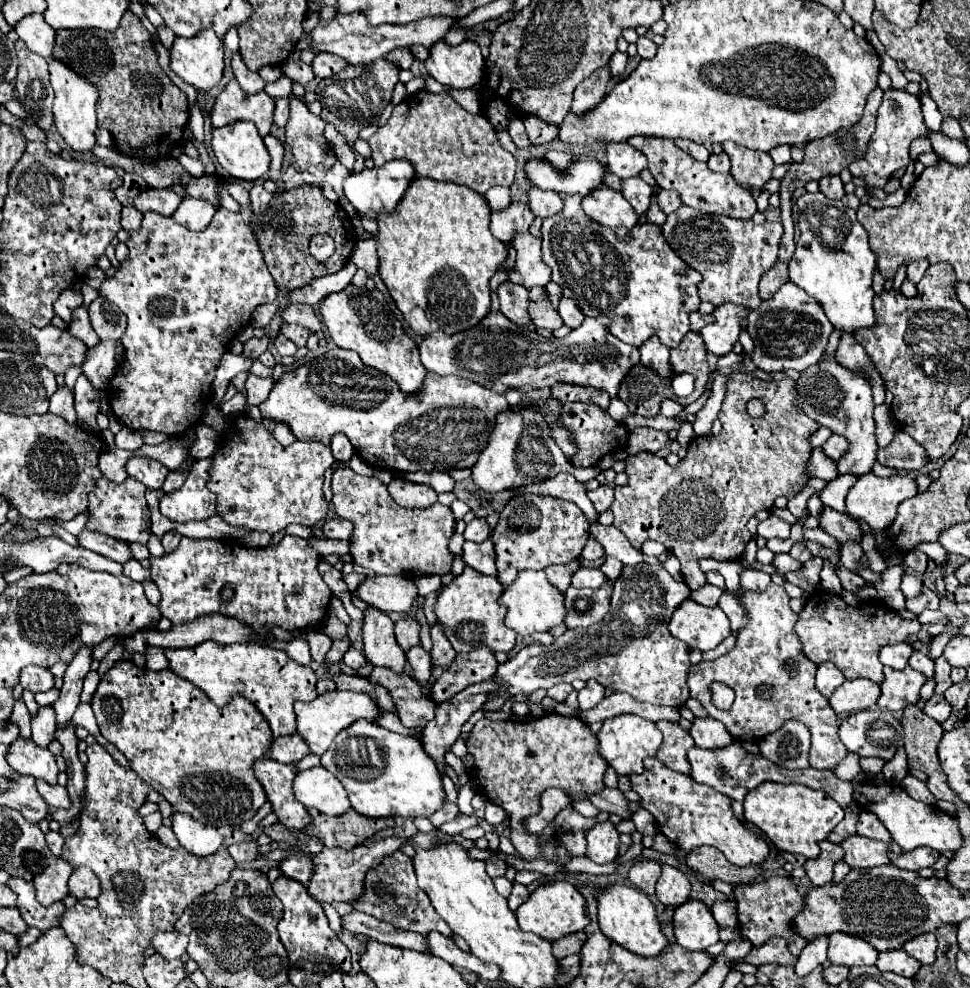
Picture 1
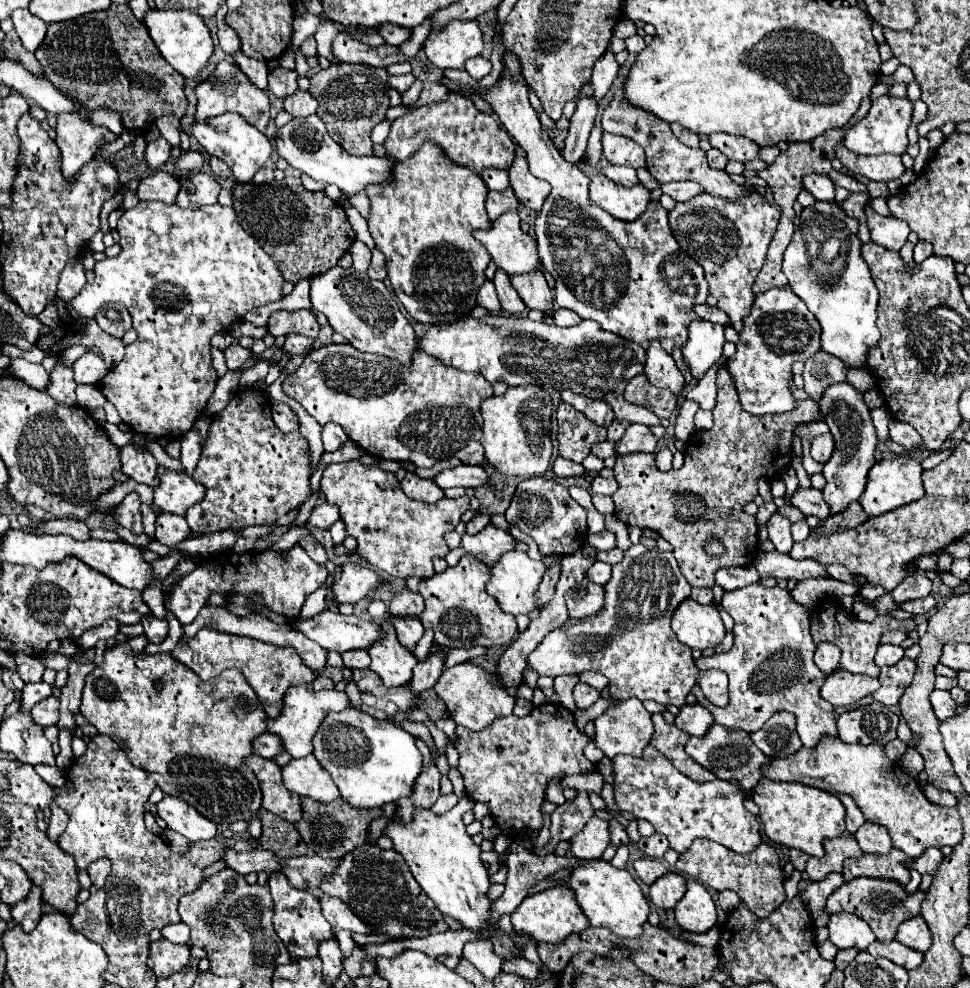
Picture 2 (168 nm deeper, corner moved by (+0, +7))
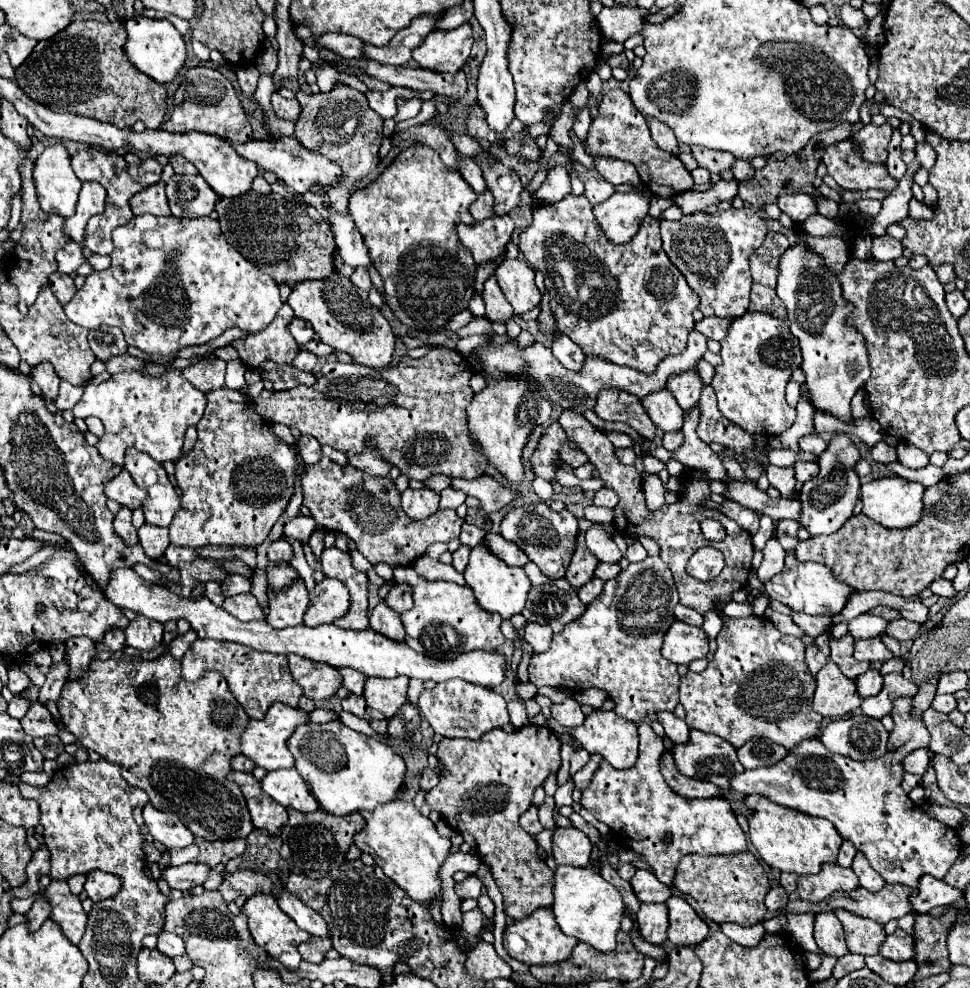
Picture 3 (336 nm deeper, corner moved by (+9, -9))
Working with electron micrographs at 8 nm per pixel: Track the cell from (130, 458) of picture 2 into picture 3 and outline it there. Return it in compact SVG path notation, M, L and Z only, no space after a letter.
M122 468L122 472L120 472L112 482L106 484L104 494L106 494L110 500L116 500L118 504L122 504L122 506L126 506L126 508L130 508L130 510L140 508L142 502L144 502L144 498L146 498L146 492L144 492L142 488L138 488L138 486L130 480L130 476L128 476L128 472L126 472L124 468Z

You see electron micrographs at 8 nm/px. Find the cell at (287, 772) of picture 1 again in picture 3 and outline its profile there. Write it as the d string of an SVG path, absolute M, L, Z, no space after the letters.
M230 772L228 780L236 782L246 798L246 806L252 816L252 824L256 828L262 828L270 834L280 834L282 826L288 822L286 808L278 802L274 802L262 788L260 782L252 774L244 772Z

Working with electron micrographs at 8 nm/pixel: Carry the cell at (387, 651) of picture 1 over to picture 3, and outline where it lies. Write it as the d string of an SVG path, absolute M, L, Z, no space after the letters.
M404 676L392 680L368 678L364 688L364 700L370 708L382 712L386 720L392 720L392 716L400 710L400 706L408 702L406 692L408 692L408 678Z

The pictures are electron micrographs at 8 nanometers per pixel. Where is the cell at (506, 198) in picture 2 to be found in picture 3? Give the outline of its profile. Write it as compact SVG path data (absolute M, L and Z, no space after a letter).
M488 190L482 192L482 194L478 194L478 198L476 198L476 200L472 202L472 206L470 206L472 218L474 218L476 222L480 222L480 220L484 220L484 218L492 218L492 216L494 216L492 204L494 204L494 200L492 200L492 194L490 194Z

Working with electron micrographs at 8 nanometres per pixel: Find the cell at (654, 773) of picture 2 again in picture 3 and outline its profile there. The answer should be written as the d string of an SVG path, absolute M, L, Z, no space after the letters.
M650 724L638 726L640 754L632 768L616 770L606 760L594 772L590 786L582 792L582 808L596 820L614 830L622 842L644 860L660 882L672 886L678 860L686 854L732 854L746 846L746 836L724 798L688 800L678 796L660 772L660 758L666 748L662 738L654 734Z

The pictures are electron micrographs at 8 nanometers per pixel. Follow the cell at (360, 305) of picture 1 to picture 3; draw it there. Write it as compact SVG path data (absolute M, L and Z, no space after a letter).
M332 274L324 280L302 280L292 288L288 304L292 306L296 318L312 324L314 332L324 344L348 352L356 364L370 368L384 368L390 364L396 336L392 334L382 312L368 302L368 294L356 288L350 278Z

